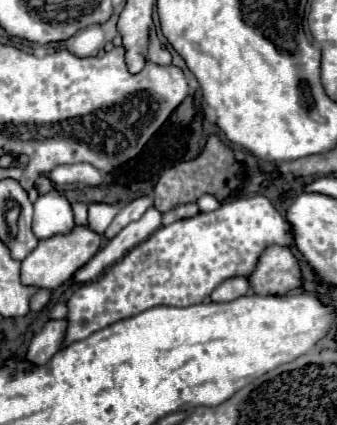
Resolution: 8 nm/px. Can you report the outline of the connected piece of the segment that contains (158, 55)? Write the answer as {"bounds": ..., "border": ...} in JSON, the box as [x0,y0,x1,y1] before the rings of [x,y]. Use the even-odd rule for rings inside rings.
{"bounds":[147,26,171,64],"border":[[[151,26],[149,30],[149,44],[147,44],[147,56],[151,62],[155,64],[169,64],[171,62],[171,52],[167,52],[161,42],[157,40],[157,34],[155,34],[155,26]]]}

